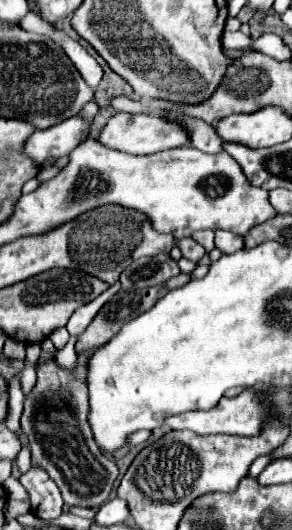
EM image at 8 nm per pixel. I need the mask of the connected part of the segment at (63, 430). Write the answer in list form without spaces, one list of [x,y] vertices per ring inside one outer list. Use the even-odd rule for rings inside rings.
[[[90,353],[78,355],[80,363],[78,363],[78,371],[76,373],[62,371],[52,359],[44,361],[38,367],[36,387],[32,389],[32,393],[24,401],[22,431],[26,433],[26,437],[30,441],[32,465],[43,468],[49,474],[49,477],[61,488],[64,503],[68,506],[88,505],[90,509],[98,509],[108,499],[108,495],[112,491],[112,485],[114,485],[114,481],[118,477],[118,467],[116,467],[116,463],[112,459],[108,459],[100,451],[100,447],[94,441],[92,427],[88,423],[88,409],[90,407],[88,407],[88,389],[86,389],[86,383],[84,383],[84,379],[86,379],[86,365],[84,365],[84,361],[86,361],[88,355]],[[45,451],[54,451],[54,457],[58,457],[58,468],[48,458]]]

